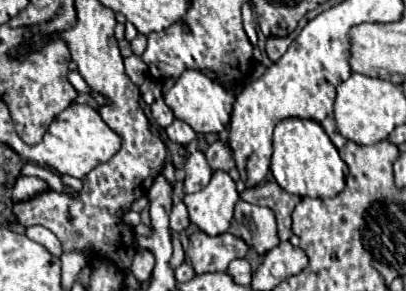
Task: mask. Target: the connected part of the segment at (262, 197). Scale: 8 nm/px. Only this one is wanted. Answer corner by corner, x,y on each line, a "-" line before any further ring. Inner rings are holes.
263,181
257,187
245,189
241,193
241,199
253,205
265,205
269,209
273,209
275,217
277,217
277,229
279,229
279,239
287,241
293,231
291,231
291,213
295,209
295,205
301,201
299,195
291,195
287,191
283,191
281,187
277,187
275,181

